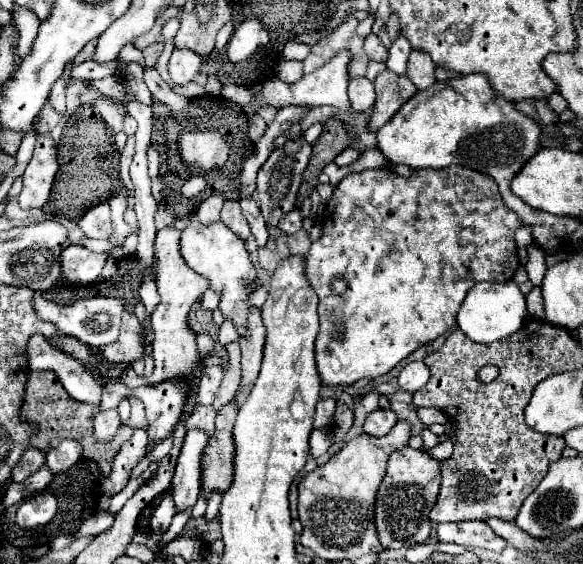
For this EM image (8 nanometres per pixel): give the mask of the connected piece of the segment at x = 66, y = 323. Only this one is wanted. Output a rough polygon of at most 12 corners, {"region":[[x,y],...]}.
{"region":[[33,297],[37,315],[91,347],[119,337],[121,299],[57,305]]}

